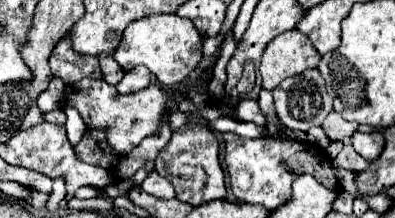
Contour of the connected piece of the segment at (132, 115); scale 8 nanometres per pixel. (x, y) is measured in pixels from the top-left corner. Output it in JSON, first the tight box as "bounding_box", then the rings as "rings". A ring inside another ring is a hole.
{"bounding_box":[64,78,170,156],"rings":[[[82,78],[80,82],[66,86],[64,90],[66,96],[66,104],[74,106],[86,126],[90,128],[104,128],[108,132],[108,142],[110,146],[114,146],[114,150],[118,150],[120,156],[128,154],[132,148],[136,148],[146,136],[154,134],[166,112],[168,112],[168,100],[170,100],[170,92],[166,92],[162,86],[148,86],[146,90],[140,90],[138,94],[118,94],[114,86],[110,86],[104,78],[94,80],[94,78]]]}

